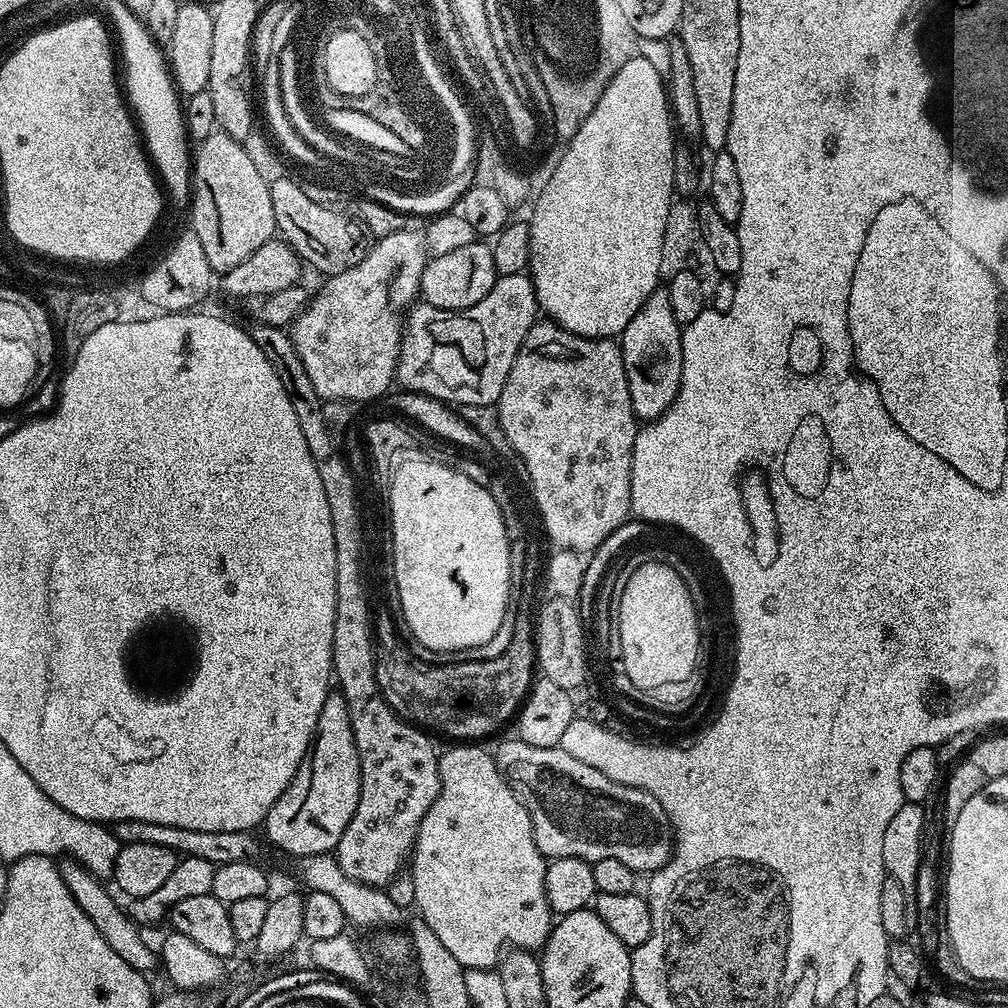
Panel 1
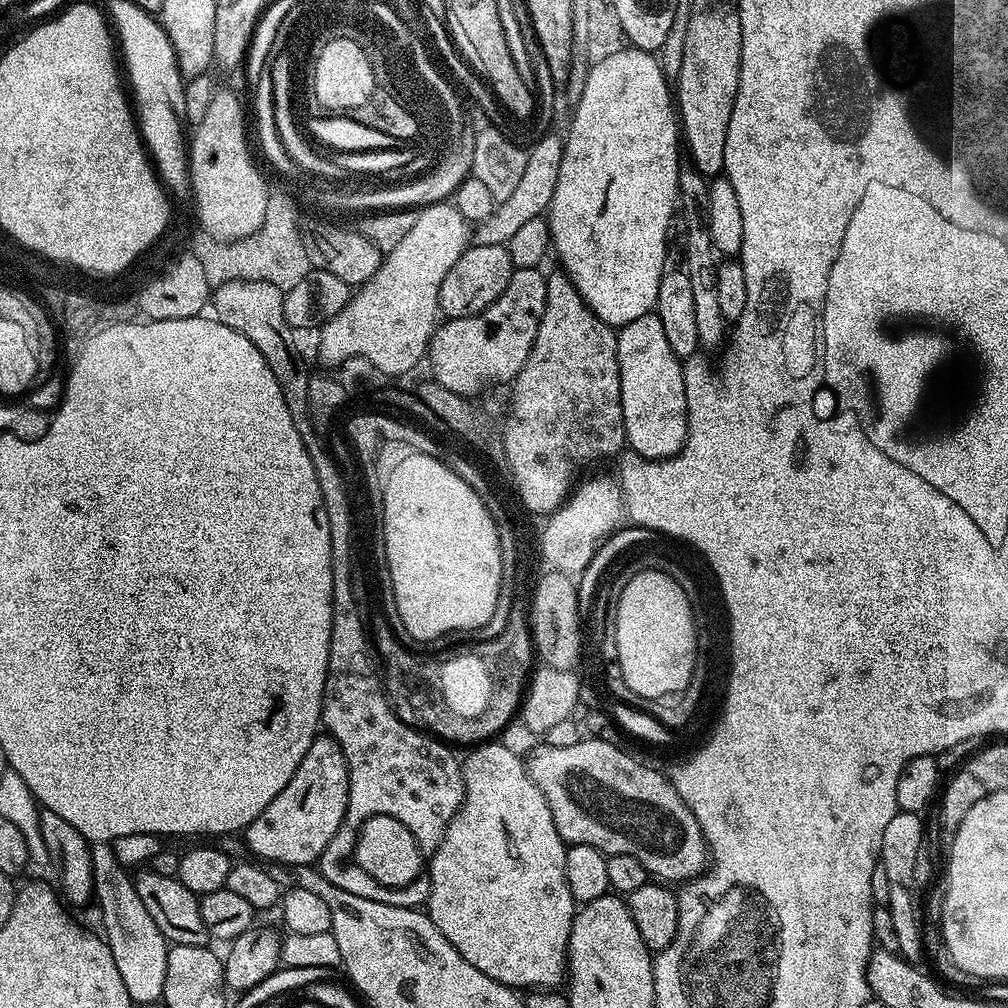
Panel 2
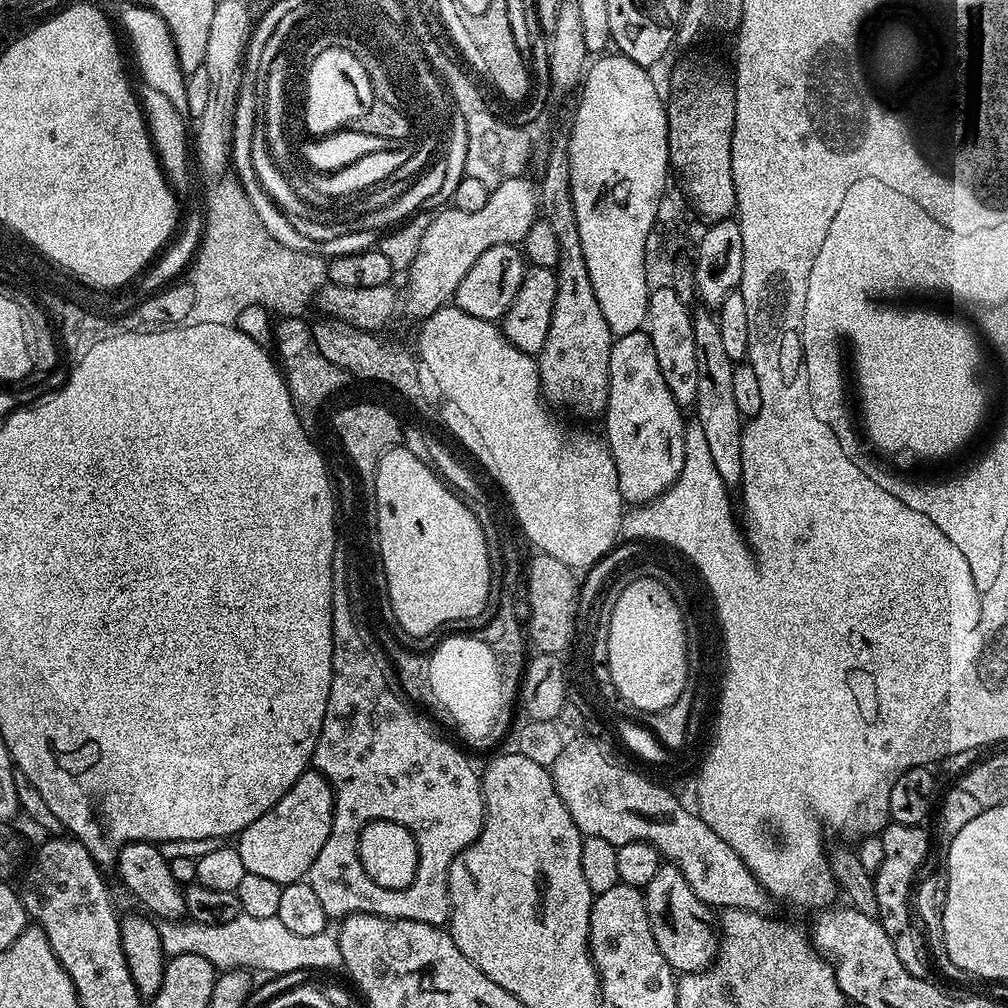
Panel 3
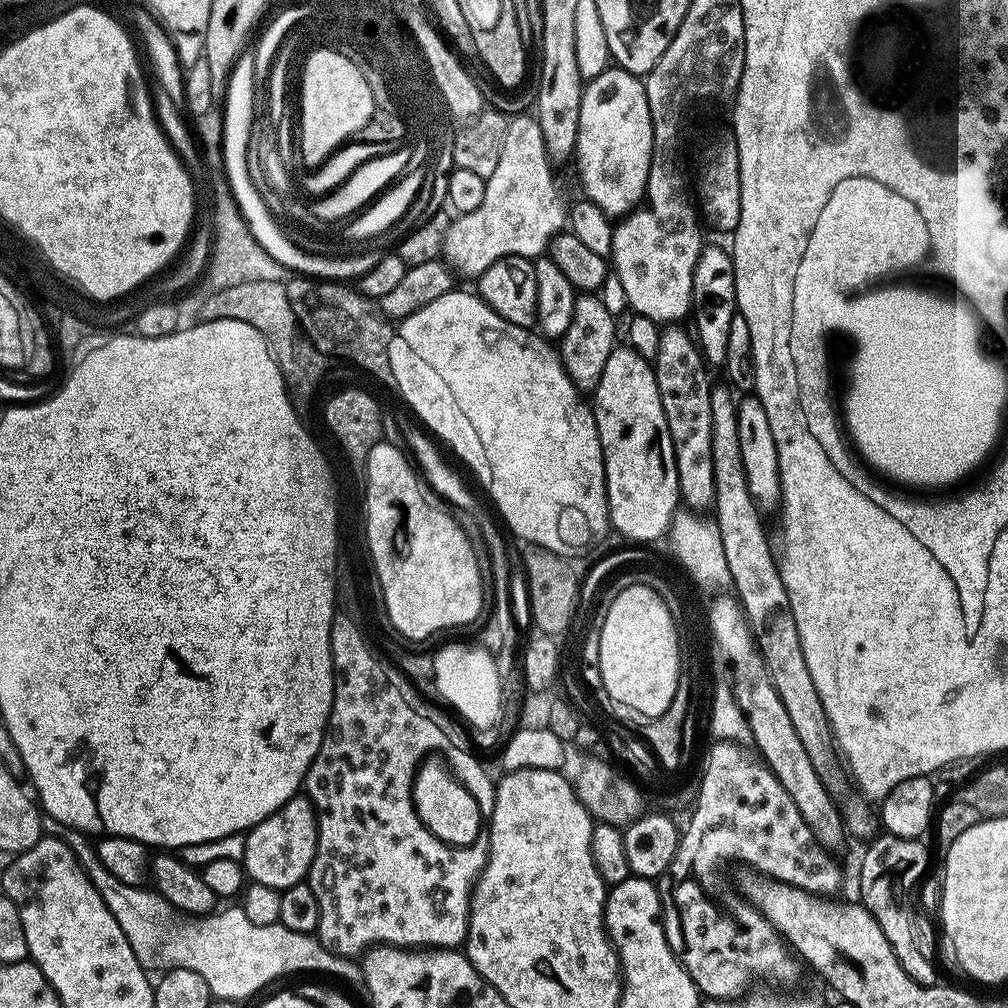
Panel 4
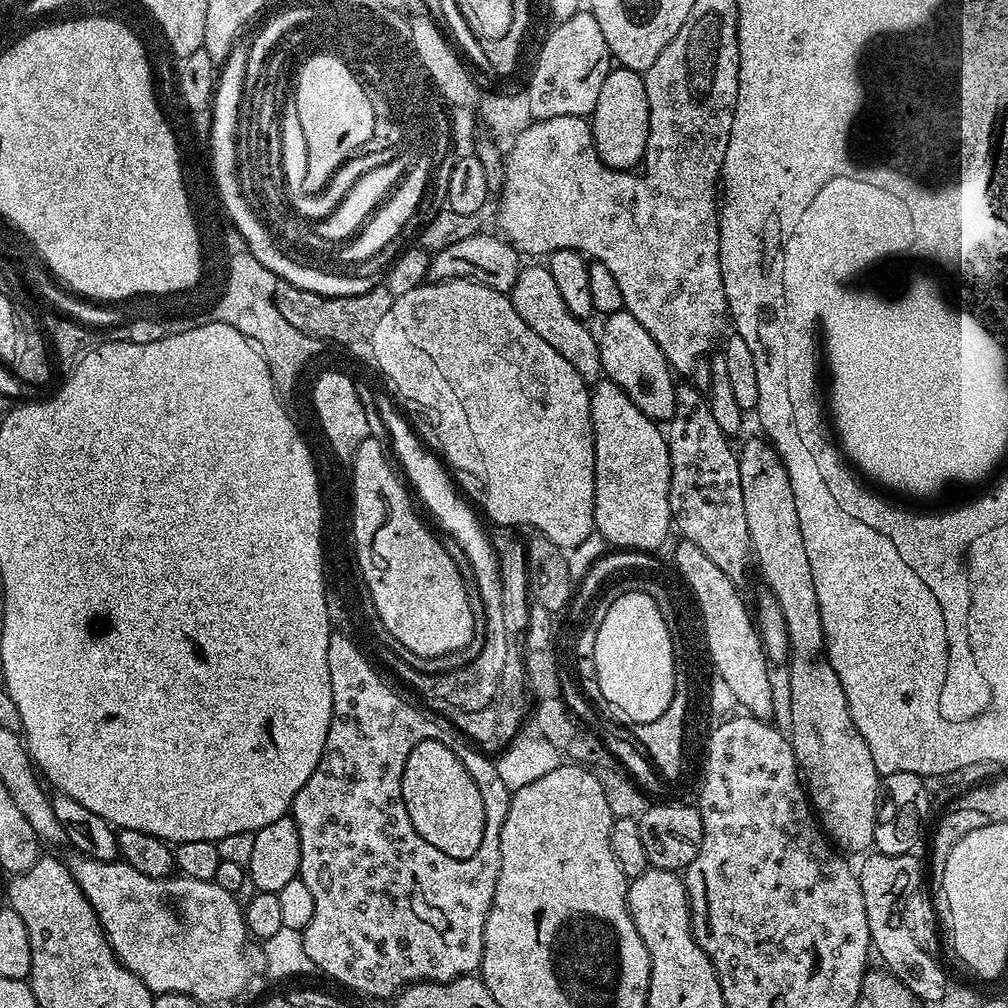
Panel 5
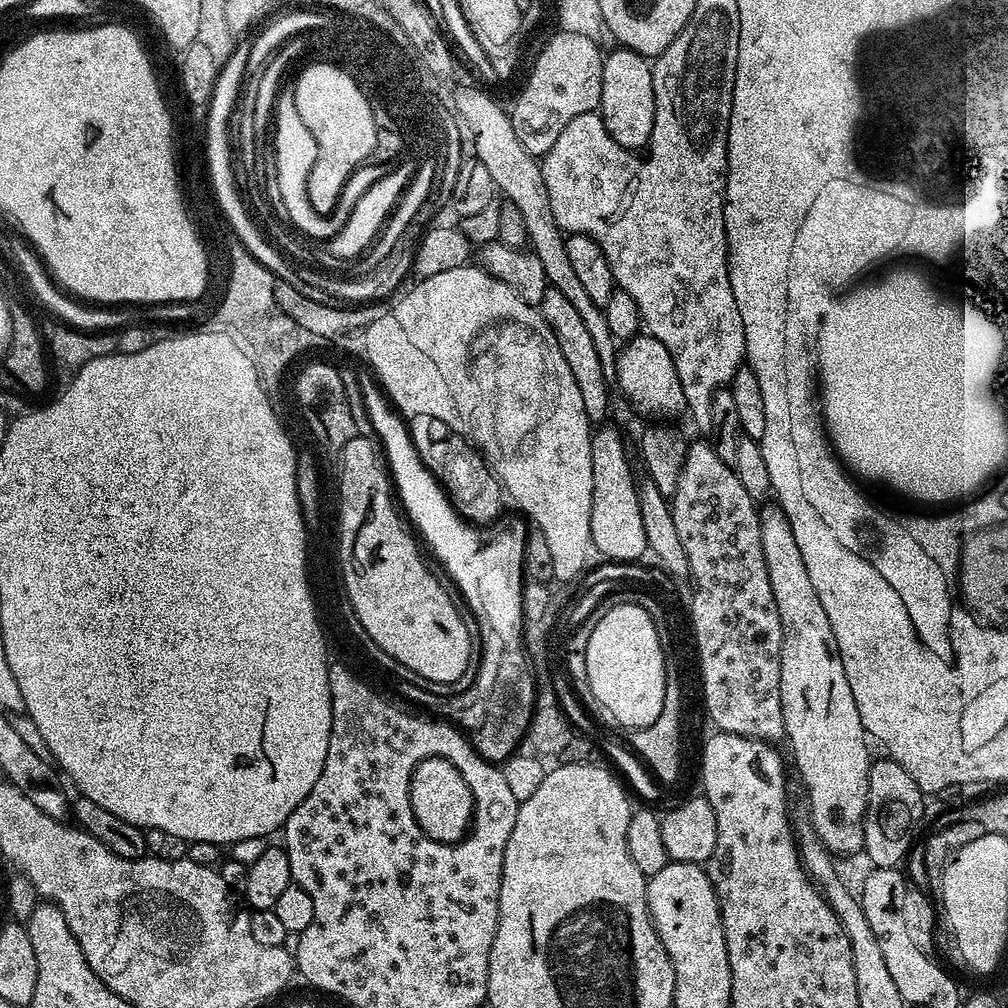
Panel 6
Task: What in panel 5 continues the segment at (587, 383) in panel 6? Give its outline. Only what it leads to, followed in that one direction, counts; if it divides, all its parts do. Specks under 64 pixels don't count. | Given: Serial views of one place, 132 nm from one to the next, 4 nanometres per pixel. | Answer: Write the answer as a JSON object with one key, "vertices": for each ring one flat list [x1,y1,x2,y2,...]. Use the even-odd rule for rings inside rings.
{"vertices":[[540,262,533,264,536,264,533,268,521,267,510,293,514,310,518,310,518,318,522,318,522,322,526,322,526,326,530,326,538,338,546,338,546,342,550,342,550,346,554,346,554,350,558,350,558,354,562,354,562,358,566,358,566,362,578,370,582,379,586,382,599,381,602,371,597,337,587,328,589,325,585,321,570,312,548,267]]}

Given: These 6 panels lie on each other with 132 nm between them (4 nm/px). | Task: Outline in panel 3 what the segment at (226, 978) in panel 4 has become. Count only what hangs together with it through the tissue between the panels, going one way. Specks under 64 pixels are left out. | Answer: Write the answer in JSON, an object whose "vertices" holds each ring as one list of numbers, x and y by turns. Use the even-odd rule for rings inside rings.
{"vertices":[[243,914,235,916,230,922,225,924,198,924,183,920,160,920,158,924,160,937,162,938,162,946,164,947,165,957,171,958,178,954,198,954,202,958,206,958,206,962,210,962,217,970,253,970,257,968,260,972,300,972,303,968,337,968,341,967,342,961,340,958,340,942,335,935,329,934,327,931,322,934,314,934,310,938,302,938,302,934,294,934,290,930,286,930,286,926,282,926,282,922,276,918,250,918]]}

